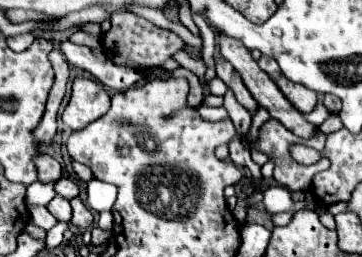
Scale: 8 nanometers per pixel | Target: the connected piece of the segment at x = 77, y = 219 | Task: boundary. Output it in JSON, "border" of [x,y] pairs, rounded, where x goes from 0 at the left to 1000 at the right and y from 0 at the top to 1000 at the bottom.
{"border":[[[218,767],[196,774],[196,805],[202,805],[202,852],[196,852],[196,868],[202,868],[207,883],[246,883],[246,875],[257,868],[251,821],[224,790]]]}

